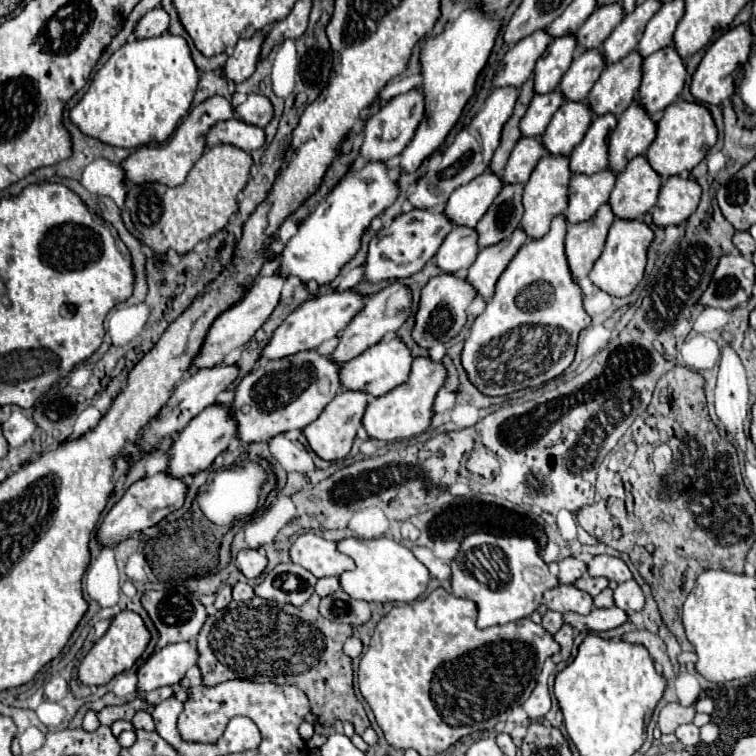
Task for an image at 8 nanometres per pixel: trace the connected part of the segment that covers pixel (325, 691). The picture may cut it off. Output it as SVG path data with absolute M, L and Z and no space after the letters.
M312 594L306 604L292 606L266 602L256 596L250 602L232 600L224 610L208 616L198 634L202 684L216 686L234 678L266 678L278 684L294 684L308 696L318 724L334 726L336 720L350 722L356 734L362 736L370 722L364 706L354 696L352 660L342 652L344 640L352 634L352 626L322 618L318 614L318 600L320 598Z

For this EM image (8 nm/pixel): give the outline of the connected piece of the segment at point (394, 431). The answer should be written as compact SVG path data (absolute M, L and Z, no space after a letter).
M424 356L414 358L410 378L404 384L400 384L398 388L390 390L384 396L370 398L364 420L362 420L368 436L376 438L376 440L384 440L384 442L394 442L394 440L406 440L406 438L426 432L430 428L432 416L434 416L434 410L432 410L434 398L436 398L438 390L444 386L446 378L448 378L448 374L446 374L446 368L442 362L434 362Z

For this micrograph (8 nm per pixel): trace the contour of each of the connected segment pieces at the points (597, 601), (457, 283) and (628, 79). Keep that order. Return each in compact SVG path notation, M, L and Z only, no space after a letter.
M612 588L602 590L602 592L594 598L594 606L596 606L596 608L612 608L612 606L614 606L614 600L612 600Z
M442 272L430 278L430 282L424 286L420 296L420 308L416 312L416 326L414 326L412 338L424 348L428 348L428 344L434 344L434 342L446 344L466 324L466 308L474 298L476 298L476 288L464 276Z
M634 50L616 64L612 62L604 68L598 82L594 84L586 98L596 116L608 112L620 116L626 110L642 82L642 64L644 58L640 56L638 50Z

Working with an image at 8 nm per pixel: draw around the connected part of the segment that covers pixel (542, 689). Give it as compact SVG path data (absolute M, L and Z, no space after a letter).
M551 658L545 661L538 678L536 678L537 684L534 692L524 702L524 710L528 712L530 720L542 720L550 712L552 699L548 688L548 678L553 673L555 666Z

